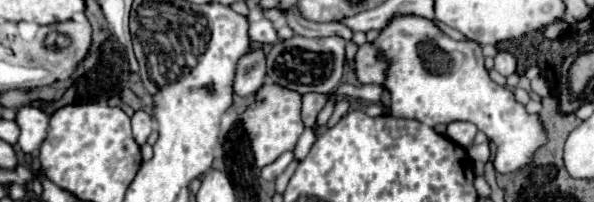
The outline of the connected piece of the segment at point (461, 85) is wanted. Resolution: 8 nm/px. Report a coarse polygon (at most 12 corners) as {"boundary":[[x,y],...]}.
{"boundary":[[393,17],[373,47],[391,115],[469,121],[513,173],[545,143],[477,41]]}

